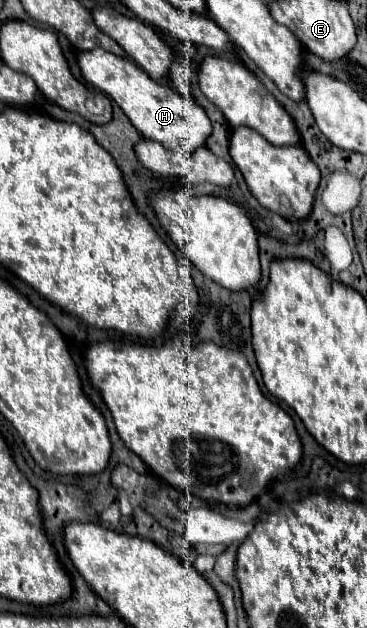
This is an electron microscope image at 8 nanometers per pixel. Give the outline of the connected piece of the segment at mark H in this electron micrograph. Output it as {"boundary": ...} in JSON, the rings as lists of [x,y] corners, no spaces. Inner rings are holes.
{"boundary":[[[93,48],[79,54],[79,66],[85,82],[111,96],[143,138],[155,140],[169,150],[183,148],[193,152],[195,148],[205,146],[205,140],[211,136],[211,120],[193,98],[187,98],[169,84],[151,80],[135,62],[119,58],[103,48]]]}

